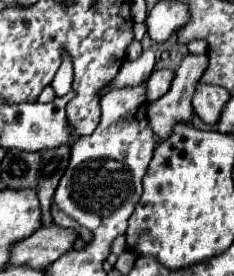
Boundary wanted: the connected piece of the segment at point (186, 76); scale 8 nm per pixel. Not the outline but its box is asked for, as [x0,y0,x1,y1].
[148,53,208,141]

